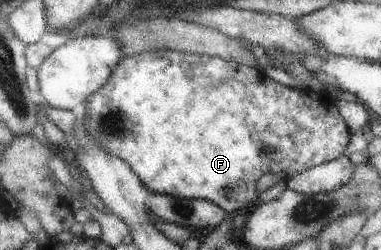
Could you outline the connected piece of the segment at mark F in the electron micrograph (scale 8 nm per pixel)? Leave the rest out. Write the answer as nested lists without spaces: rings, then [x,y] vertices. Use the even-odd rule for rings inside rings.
[[[151,50],[140,54],[125,56],[117,62],[110,78],[94,91],[85,105],[81,105],[86,132],[92,142],[99,144],[109,155],[122,159],[145,184],[150,193],[167,194],[176,198],[204,199],[216,203],[227,213],[232,213],[241,207],[254,206],[258,201],[255,185],[265,173],[283,174],[286,179],[305,171],[310,167],[330,162],[343,155],[351,133],[341,117],[335,98],[320,88],[297,89],[285,86],[259,73],[257,69],[231,60],[224,60],[207,54],[192,54],[179,50]]]

